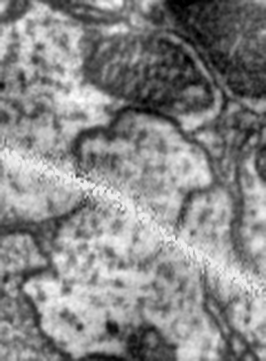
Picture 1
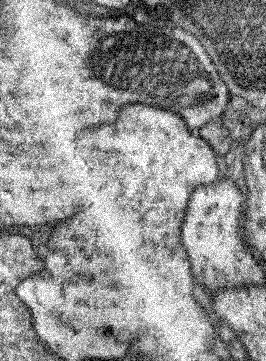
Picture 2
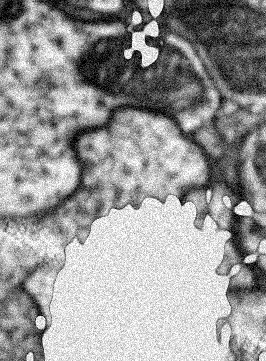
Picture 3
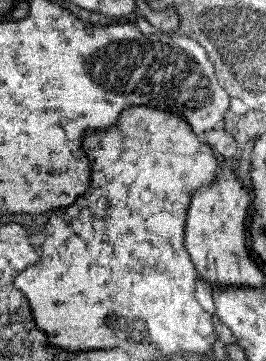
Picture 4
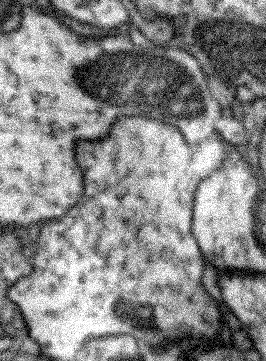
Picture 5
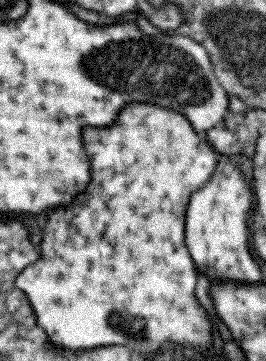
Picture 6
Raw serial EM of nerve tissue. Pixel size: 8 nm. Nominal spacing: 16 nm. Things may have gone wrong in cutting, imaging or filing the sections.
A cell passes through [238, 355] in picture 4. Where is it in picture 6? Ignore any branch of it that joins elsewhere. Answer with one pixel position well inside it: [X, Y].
[235, 354]

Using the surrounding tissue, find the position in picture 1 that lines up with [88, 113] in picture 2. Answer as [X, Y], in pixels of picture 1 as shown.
[85, 117]

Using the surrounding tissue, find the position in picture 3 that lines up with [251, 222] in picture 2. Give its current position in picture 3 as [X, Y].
[244, 227]

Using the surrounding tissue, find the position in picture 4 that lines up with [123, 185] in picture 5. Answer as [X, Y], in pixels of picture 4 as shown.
[130, 173]

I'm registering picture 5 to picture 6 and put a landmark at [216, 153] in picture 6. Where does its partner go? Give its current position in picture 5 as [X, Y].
[223, 141]

